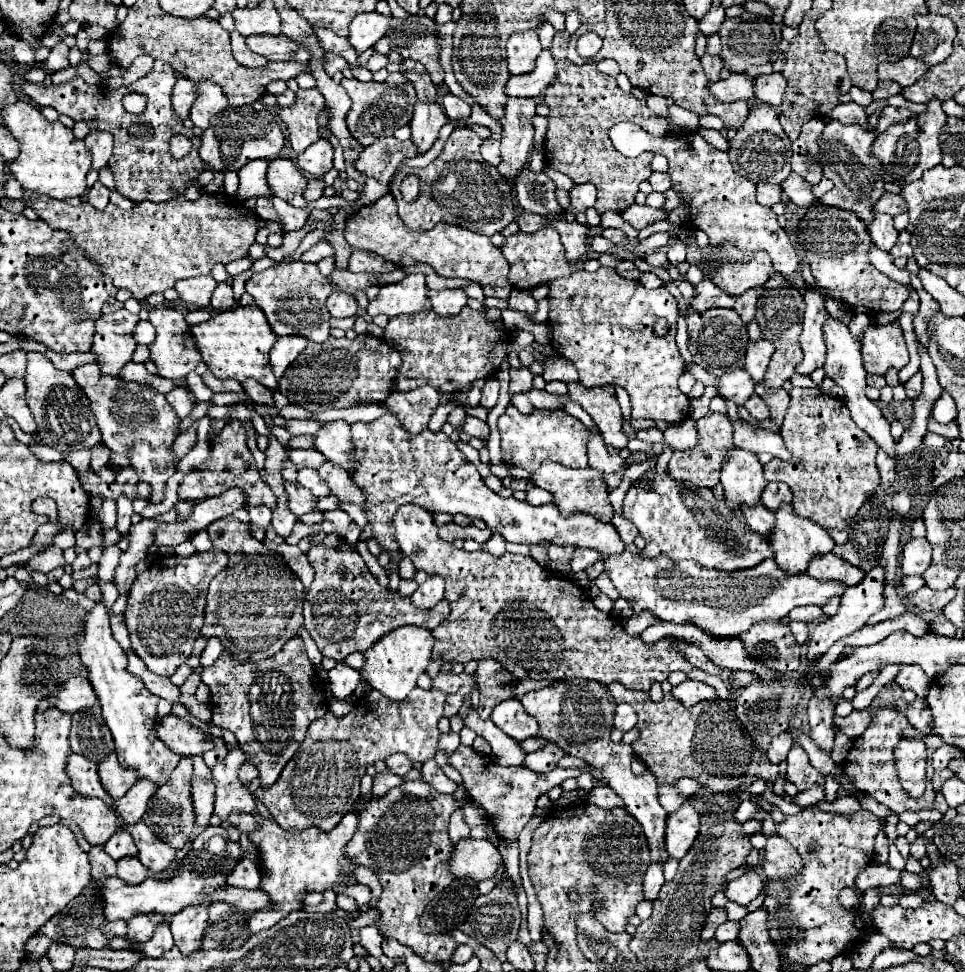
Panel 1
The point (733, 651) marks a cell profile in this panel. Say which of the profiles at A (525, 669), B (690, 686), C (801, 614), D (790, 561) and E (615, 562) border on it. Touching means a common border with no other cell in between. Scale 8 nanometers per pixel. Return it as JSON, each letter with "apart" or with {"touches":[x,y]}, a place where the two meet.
{"A":{"touches":[655,641]},"B":"apart","C":"apart","D":"apart","E":{"touches":[701,628]}}

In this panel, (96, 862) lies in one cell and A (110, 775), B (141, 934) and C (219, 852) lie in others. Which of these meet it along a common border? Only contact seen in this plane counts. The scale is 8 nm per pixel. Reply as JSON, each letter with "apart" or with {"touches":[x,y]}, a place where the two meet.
{"A":"apart","B":"apart","C":{"touches":[106,876]}}

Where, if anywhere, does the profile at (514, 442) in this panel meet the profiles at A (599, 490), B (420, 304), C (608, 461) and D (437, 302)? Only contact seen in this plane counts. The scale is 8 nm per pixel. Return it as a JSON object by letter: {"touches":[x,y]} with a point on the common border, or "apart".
{"A":{"touches":[558,463]},"B":"apart","C":{"touches":[587,449]},"D":"apart"}

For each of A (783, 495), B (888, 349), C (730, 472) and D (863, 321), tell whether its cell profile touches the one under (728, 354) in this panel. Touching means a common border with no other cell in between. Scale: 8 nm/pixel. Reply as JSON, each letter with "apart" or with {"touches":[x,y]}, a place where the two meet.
{"A":"apart","B":"apart","C":"apart","D":"apart"}

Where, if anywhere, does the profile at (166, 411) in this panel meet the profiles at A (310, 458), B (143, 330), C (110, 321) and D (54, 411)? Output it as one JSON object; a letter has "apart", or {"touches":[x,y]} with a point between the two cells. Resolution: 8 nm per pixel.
{"A":"apart","B":"apart","C":{"touches":[105,375]},"D":{"touches":[88,403]}}

